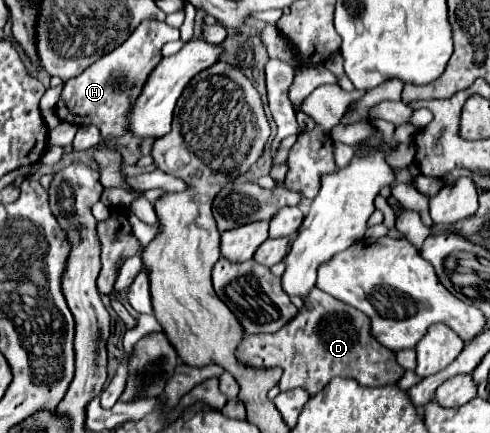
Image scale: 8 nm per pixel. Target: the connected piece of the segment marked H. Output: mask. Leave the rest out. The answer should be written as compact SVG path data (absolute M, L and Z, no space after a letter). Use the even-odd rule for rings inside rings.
M145 20L137 30L113 52L105 58L99 58L93 66L89 66L83 74L71 78L63 86L61 100L55 106L55 112L61 122L69 122L75 126L95 124L101 130L101 138L119 138L127 130L127 110L133 104L133 98L141 92L149 72L161 60L161 46L165 42L179 40L179 30L169 26L167 22Z

